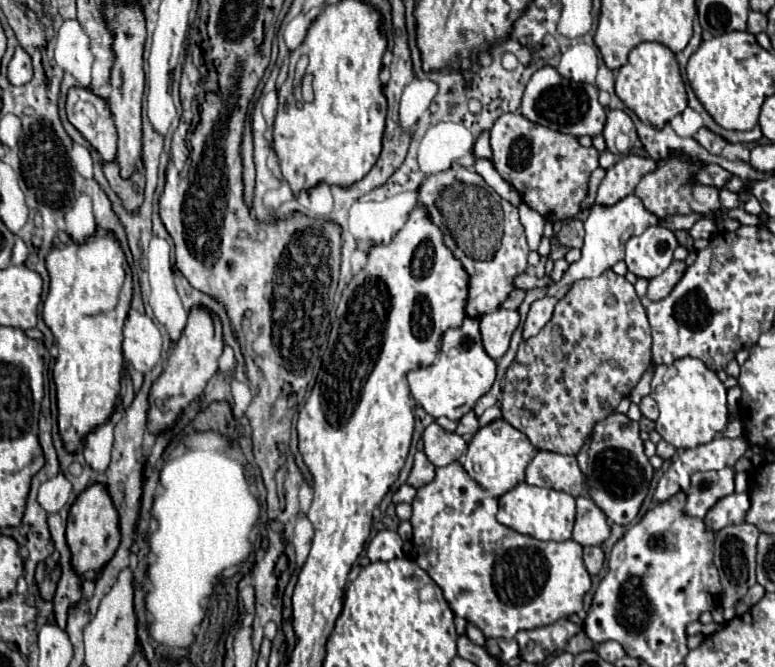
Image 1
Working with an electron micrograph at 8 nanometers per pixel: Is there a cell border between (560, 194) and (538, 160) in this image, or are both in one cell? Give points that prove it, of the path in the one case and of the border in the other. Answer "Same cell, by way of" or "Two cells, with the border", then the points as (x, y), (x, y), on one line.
Same cell, by way of (556, 191), (547, 155)

